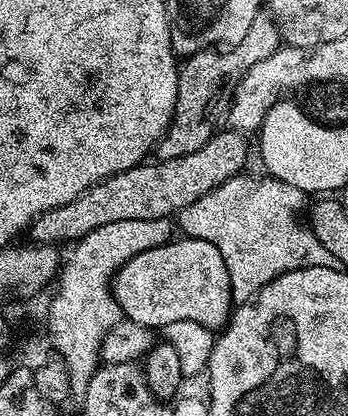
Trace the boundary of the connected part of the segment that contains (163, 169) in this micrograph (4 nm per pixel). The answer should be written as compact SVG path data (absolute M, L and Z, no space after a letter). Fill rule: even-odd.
M224 128L208 139L198 152L178 159L147 161L113 174L88 188L76 200L41 214L28 227L28 234L38 244L63 244L83 238L92 232L92 228L100 228L100 224L116 224L116 220L156 220L177 215L212 188L247 169L246 142L242 138L245 137L239 131Z

